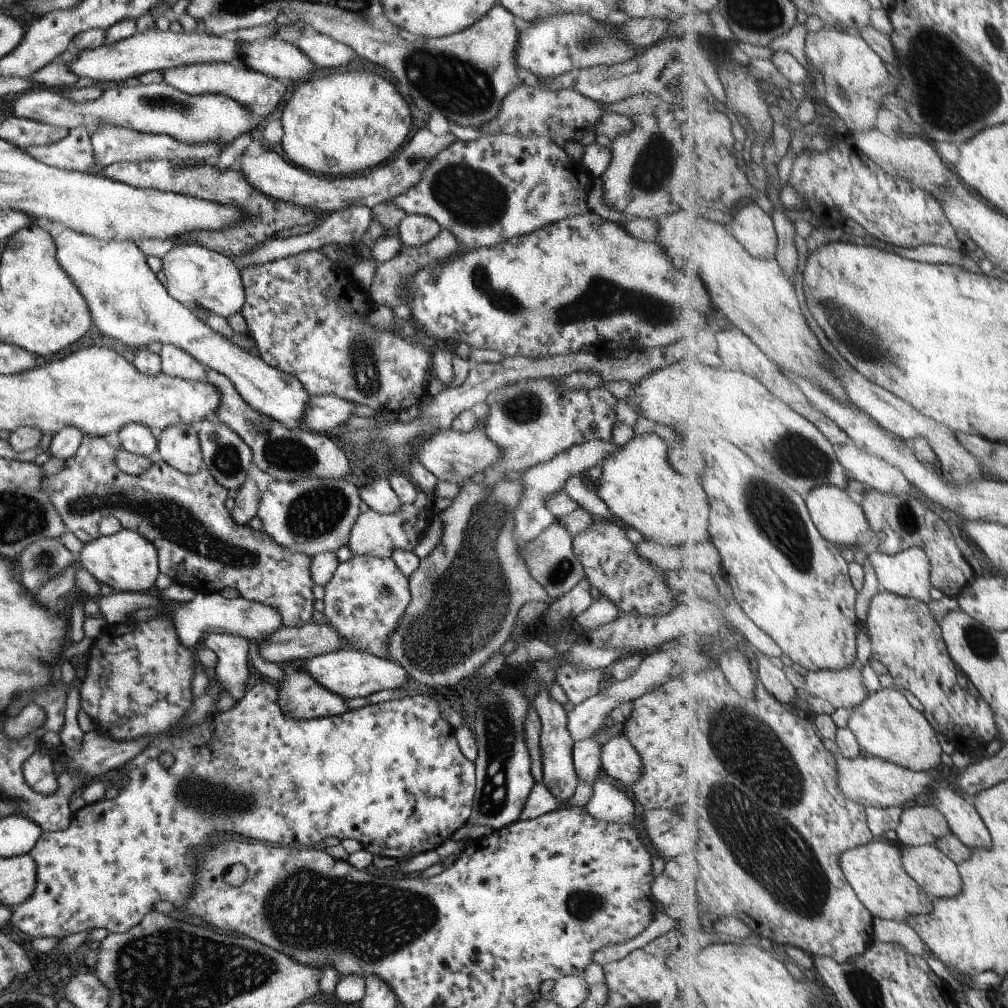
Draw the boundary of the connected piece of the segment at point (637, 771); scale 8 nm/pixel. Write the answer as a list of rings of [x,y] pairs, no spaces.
[[[610,726],[601,736],[601,770],[607,778],[631,786],[642,775],[642,762],[637,751],[622,735],[620,726]]]

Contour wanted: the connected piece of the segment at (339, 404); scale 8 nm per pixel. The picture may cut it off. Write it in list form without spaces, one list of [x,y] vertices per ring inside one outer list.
[[[334,394],[312,396],[299,428],[323,435],[336,426],[343,426],[344,420],[354,416],[355,408],[355,403]]]

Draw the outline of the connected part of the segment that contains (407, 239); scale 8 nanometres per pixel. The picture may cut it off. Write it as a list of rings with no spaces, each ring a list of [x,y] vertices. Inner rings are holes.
[[[406,214],[399,221],[397,236],[403,246],[418,247],[429,242],[440,229],[440,226],[432,218],[420,214]]]

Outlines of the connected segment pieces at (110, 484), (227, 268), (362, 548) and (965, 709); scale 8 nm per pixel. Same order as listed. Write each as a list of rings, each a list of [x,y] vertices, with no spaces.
[[[89,435],[75,454],[65,460],[61,470],[40,480],[40,491],[48,494],[66,531],[88,543],[97,537],[97,522],[105,516],[113,516],[123,529],[137,531],[153,543],[158,556],[158,572],[168,576],[173,583],[188,586],[197,593],[218,593],[222,588],[235,588],[243,598],[277,609],[285,627],[311,622],[314,602],[311,593],[314,582],[308,567],[311,558],[279,546],[268,534],[251,529],[248,523],[237,524],[223,506],[227,489],[206,468],[183,474],[156,458],[145,472],[128,475],[117,468],[114,459],[117,451],[118,448],[109,445],[103,437]]]
[[[190,242],[171,248],[160,260],[166,278],[165,290],[177,302],[193,310],[201,308],[224,319],[240,312],[244,303],[244,286],[240,269],[231,257]]]
[[[416,490],[415,498],[410,503],[400,503],[398,511],[391,514],[379,514],[371,509],[359,513],[350,528],[347,542],[349,550],[353,555],[375,555],[379,558],[390,557],[393,549],[413,551],[433,518],[433,513],[427,508],[430,500],[431,497]]]
[[[880,589],[870,601],[864,626],[872,640],[872,656],[886,666],[897,688],[909,689],[921,701],[924,713],[938,732],[965,742],[983,740],[983,744],[991,744],[999,739],[996,713],[989,701],[983,695],[977,696],[977,689],[973,694],[959,686],[959,668],[950,654],[940,623],[926,602]]]

